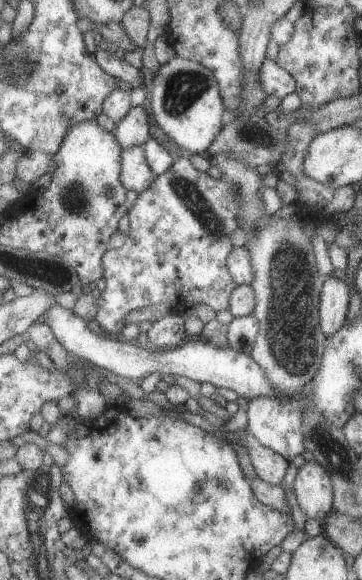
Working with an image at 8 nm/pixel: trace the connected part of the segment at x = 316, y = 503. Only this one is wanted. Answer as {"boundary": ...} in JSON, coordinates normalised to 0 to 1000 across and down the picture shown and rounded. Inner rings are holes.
{"boundary":[[[867,791],[840,795],[820,807],[807,845],[829,879],[851,895],[890,900],[920,872],[912,819]]]}

